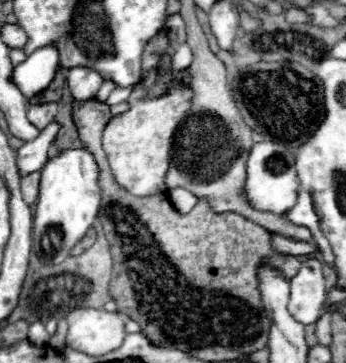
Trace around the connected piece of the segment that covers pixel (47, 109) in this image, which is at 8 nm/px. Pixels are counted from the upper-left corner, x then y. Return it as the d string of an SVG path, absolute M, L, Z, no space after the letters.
M37 104L29 108L27 118L35 128L43 130L55 118L55 114L57 114L57 104Z

